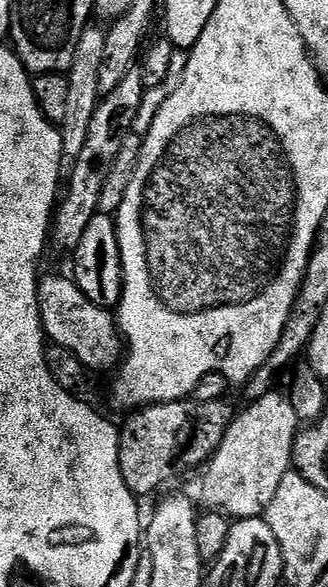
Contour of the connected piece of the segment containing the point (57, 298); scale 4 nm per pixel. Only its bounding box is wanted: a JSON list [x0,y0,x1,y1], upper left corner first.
[38,274,126,372]

